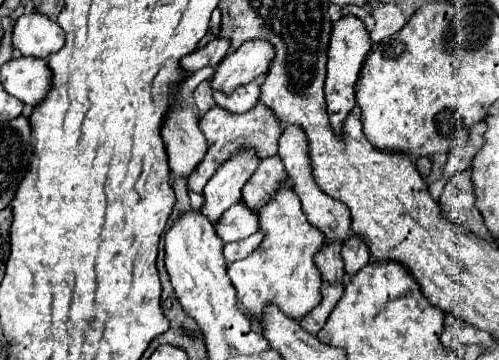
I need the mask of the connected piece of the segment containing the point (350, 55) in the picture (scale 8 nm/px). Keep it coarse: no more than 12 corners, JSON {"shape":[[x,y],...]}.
{"shape":[[356,16],[332,24],[326,102],[338,134],[372,44]]}

